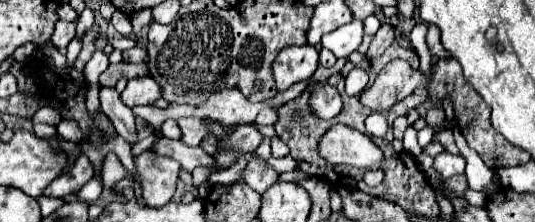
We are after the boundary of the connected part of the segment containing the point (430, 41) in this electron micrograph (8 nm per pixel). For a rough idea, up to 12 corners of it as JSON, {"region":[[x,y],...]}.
{"region":[[429,25],[427,45],[431,55],[451,59],[441,47],[437,27]]}

